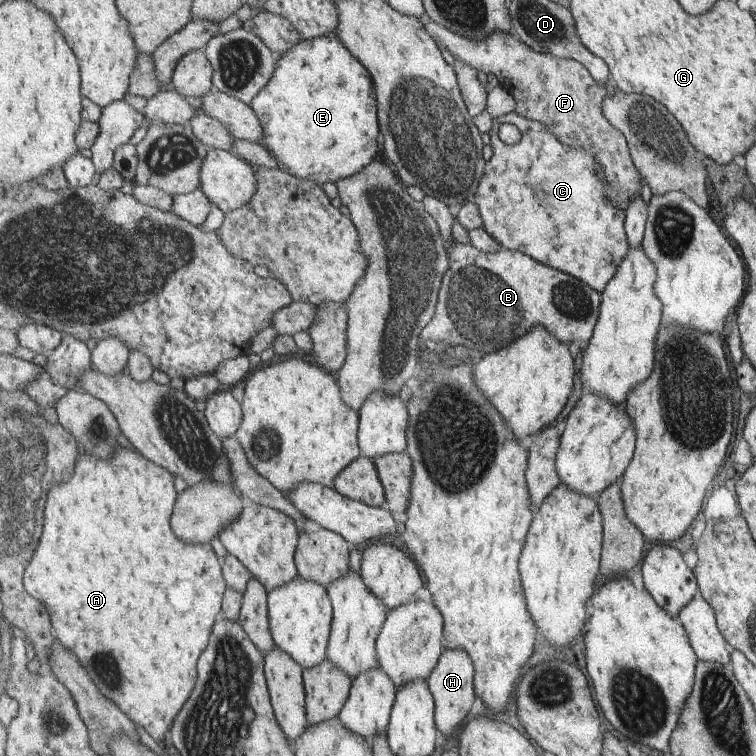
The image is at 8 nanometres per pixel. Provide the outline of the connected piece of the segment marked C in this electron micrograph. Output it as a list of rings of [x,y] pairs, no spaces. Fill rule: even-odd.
[[[517,111],[493,118],[488,133],[493,156],[486,162],[475,200],[486,231],[503,248],[524,252],[603,293],[631,247],[626,233],[626,210],[608,197],[606,168],[593,153],[565,144],[543,121],[527,118]],[[504,122],[514,124],[521,132],[520,141],[514,145],[499,140],[499,128]]]

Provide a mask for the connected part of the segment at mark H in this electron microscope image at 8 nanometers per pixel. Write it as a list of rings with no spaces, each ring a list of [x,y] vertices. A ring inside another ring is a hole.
[[[462,648],[447,649],[440,658],[439,664],[429,676],[431,692],[436,700],[436,723],[441,732],[441,736],[453,734],[457,728],[461,728],[473,710],[475,704],[475,694],[477,694],[474,685],[476,677],[476,668],[474,660],[470,654]]]

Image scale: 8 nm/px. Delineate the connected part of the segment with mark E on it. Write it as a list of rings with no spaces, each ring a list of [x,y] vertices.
[[[334,33],[315,37],[314,39],[305,39],[297,46],[290,48],[282,56],[277,56],[278,64],[274,72],[274,78],[255,97],[254,102],[250,104],[255,109],[259,120],[262,121],[265,131],[263,144],[270,150],[272,155],[275,155],[281,168],[285,168],[285,170],[300,179],[313,181],[318,185],[327,184],[327,182],[335,183],[337,180],[346,179],[369,166],[375,160],[377,152],[379,152],[379,134],[382,133],[380,120],[378,119],[378,96],[374,80],[370,75],[370,69],[351,54],[351,51],[341,42],[337,34],[335,36],[332,35]]]

